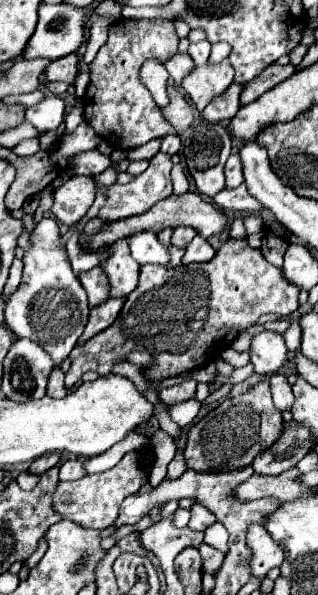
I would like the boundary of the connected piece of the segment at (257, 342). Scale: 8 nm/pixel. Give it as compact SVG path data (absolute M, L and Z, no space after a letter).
M275 331L257 333L251 341L251 363L255 365L255 373L259 375L273 375L277 373L287 361L287 345L283 345L283 335Z

